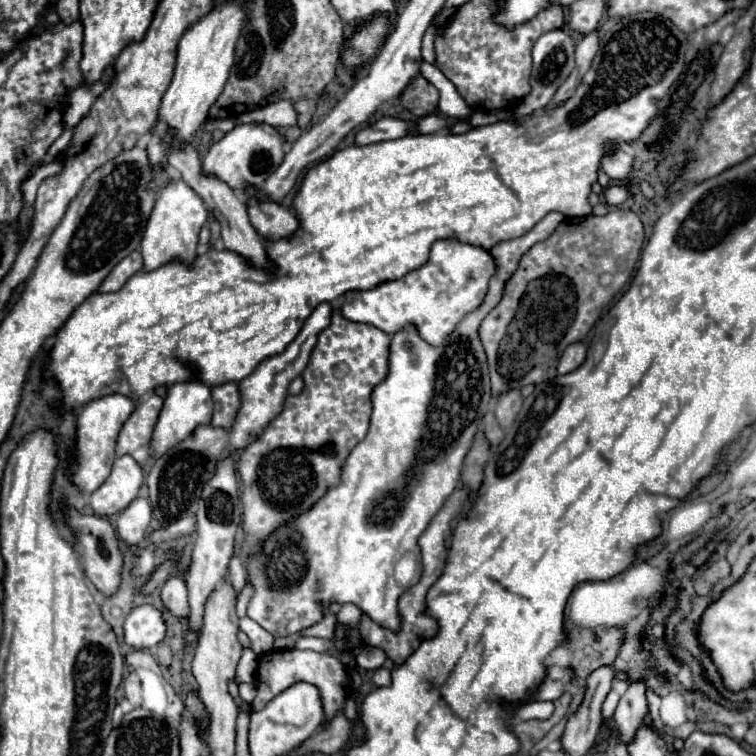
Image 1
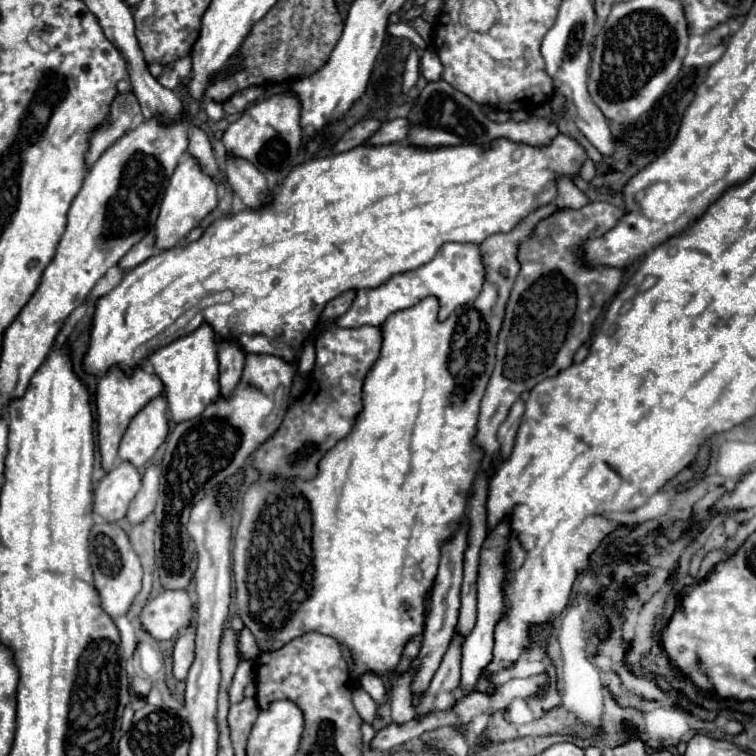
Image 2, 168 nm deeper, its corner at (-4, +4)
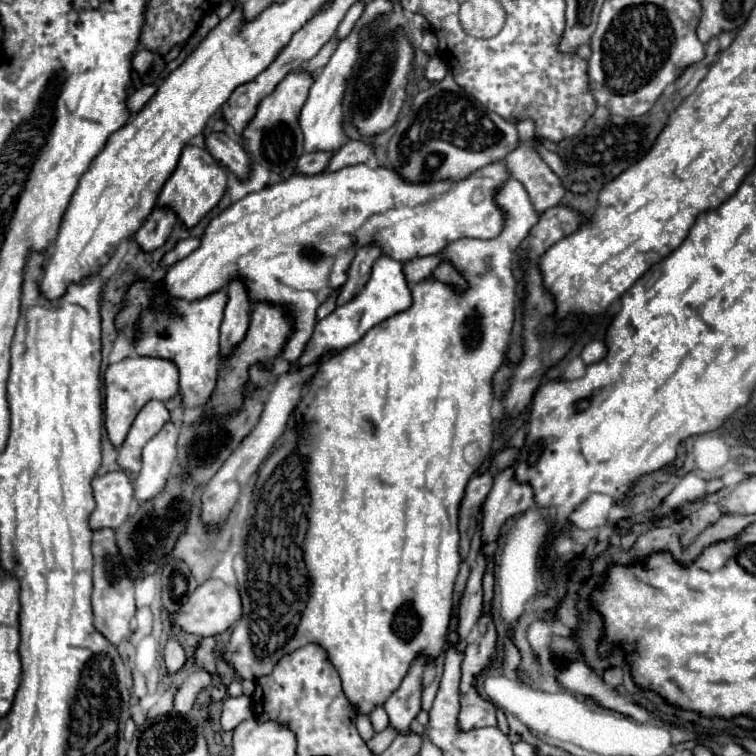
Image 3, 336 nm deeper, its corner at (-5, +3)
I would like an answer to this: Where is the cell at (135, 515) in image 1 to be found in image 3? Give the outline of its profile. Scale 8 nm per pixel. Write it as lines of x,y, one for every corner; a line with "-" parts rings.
168,421
162,427
162,431
144,445
142,471
138,473
136,479
138,501
148,501
164,489
176,463
176,439
178,439
178,425

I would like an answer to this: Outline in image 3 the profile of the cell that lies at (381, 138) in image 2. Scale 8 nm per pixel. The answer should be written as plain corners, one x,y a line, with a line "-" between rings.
348,141
344,147
340,147
340,149
332,155
332,159
330,159
330,163
328,163
328,167
326,167
324,171
326,171
326,173
328,173
328,171
340,171
340,169
344,169
344,167
364,163
372,151
374,151
374,149
372,149
370,145
366,145
366,143
362,143
362,141

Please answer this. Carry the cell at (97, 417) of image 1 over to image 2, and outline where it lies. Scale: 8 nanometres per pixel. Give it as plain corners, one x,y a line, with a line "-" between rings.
113,368
109,370
107,374
103,374
99,378
99,384
97,384
97,394
95,394
95,408
97,408
97,428
99,428
99,436
97,436
97,444
99,444
99,452
101,452
101,466
105,472
111,470
111,464
115,464
115,458
117,458
117,448
119,448
119,442
121,442
121,436
123,432
127,430
131,418
155,396
159,396
163,392
163,382
143,370
143,368
137,368
133,372
133,376
125,376
119,368

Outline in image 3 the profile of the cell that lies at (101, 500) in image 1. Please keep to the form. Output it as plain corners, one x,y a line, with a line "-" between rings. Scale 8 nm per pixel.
112,471
92,479
96,509
90,515
90,529
118,527
126,521
134,489
124,471

